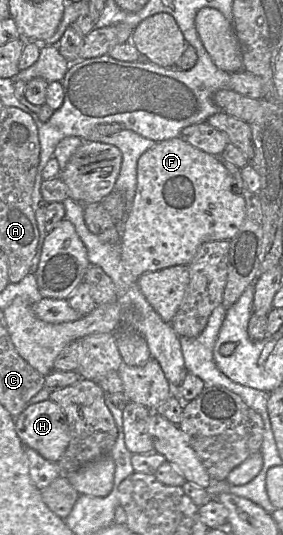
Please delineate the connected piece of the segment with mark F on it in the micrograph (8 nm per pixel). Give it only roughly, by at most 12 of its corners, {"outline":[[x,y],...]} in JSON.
{"outline":[[181,137],[137,163],[122,262],[135,278],[234,238],[244,195]]}

